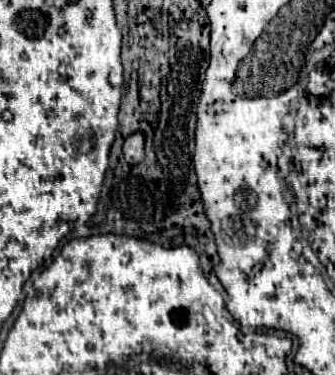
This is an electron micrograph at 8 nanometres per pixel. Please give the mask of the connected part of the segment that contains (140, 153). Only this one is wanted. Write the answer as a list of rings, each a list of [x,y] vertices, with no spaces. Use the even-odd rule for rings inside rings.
[[[140,132],[130,134],[124,142],[124,160],[128,164],[140,164],[144,158],[144,136]]]

